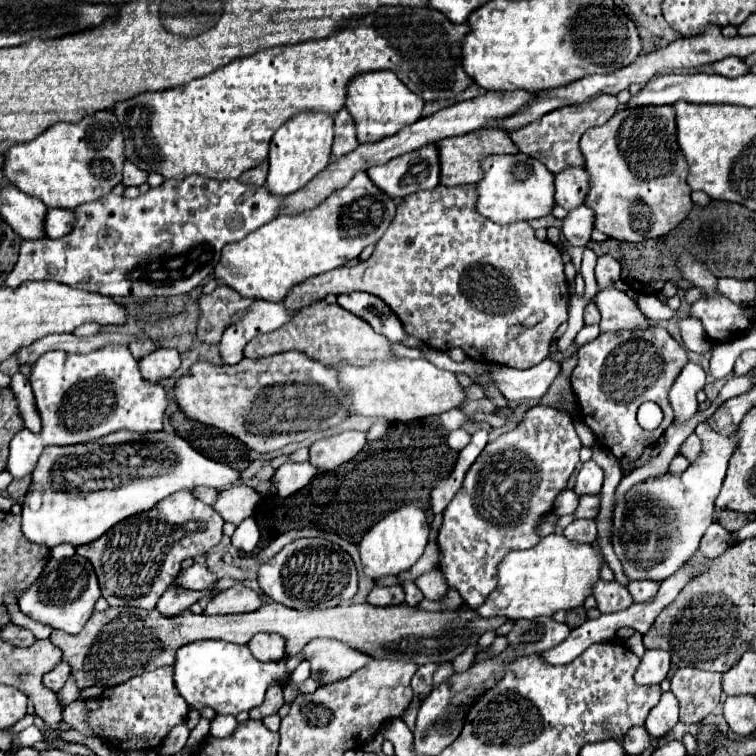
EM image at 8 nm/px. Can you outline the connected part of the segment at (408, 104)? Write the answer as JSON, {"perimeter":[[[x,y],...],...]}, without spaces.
{"perimeter":[[[366,72],[356,76],[348,86],[346,110],[354,116],[352,120],[356,124],[360,144],[388,138],[390,134],[396,134],[400,128],[414,124],[422,116],[422,108],[424,100],[410,92],[394,72]]]}

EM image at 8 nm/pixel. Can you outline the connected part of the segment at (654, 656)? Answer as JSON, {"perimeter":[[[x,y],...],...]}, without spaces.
{"perimeter":[[[646,650],[642,662],[634,674],[636,684],[660,684],[670,670],[670,654],[664,650]]]}

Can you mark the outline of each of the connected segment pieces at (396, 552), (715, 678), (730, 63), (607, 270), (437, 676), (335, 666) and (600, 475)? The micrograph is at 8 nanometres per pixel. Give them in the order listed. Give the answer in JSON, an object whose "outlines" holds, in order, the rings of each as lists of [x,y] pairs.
{"outlines":[[[[408,504],[408,506],[402,506],[396,512],[390,512],[376,526],[372,526],[368,530],[368,534],[364,534],[362,542],[358,544],[364,574],[376,582],[384,576],[410,570],[426,548],[428,532],[430,532],[430,524],[426,522],[426,516],[418,506]]],[[[680,668],[672,676],[672,694],[680,702],[680,722],[702,722],[720,702],[722,686],[718,672],[704,672],[700,668]]],[[[726,58],[726,60],[720,60],[720,62],[714,62],[712,64],[714,72],[716,74],[722,74],[722,76],[728,76],[728,78],[736,78],[736,76],[744,76],[750,72],[750,68],[740,60],[740,58]]],[[[600,256],[596,264],[596,282],[598,290],[610,288],[620,280],[620,262],[612,256]]],[[[451,662],[440,663],[438,670],[436,670],[433,676],[434,684],[432,689],[439,686],[444,680],[452,676],[452,674],[454,674],[454,669]]],[[[316,638],[304,646],[306,660],[312,664],[312,678],[320,686],[332,684],[336,680],[348,678],[350,672],[364,668],[370,662],[370,656],[342,644],[340,640]]],[[[588,460],[586,464],[582,464],[578,476],[576,476],[576,486],[574,486],[574,492],[578,496],[584,496],[584,494],[598,494],[600,488],[602,488],[602,480],[604,480],[604,472],[602,468]]]]}

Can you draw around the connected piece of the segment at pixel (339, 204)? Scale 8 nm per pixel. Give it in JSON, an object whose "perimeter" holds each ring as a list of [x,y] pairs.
{"perimeter":[[[356,172],[356,176],[352,178],[352,182],[346,188],[330,194],[320,206],[306,210],[302,214],[296,214],[296,216],[280,216],[280,218],[264,224],[262,228],[254,230],[252,234],[248,234],[244,240],[224,246],[222,258],[220,258],[218,266],[214,268],[214,272],[220,282],[234,288],[240,296],[268,300],[268,302],[282,302],[284,296],[288,294],[288,290],[292,286],[300,284],[302,280],[324,274],[334,268],[340,268],[348,260],[358,258],[358,254],[366,246],[376,244],[382,238],[386,228],[392,224],[394,216],[396,216],[394,200],[388,194],[384,194],[368,178],[366,172]]]}

